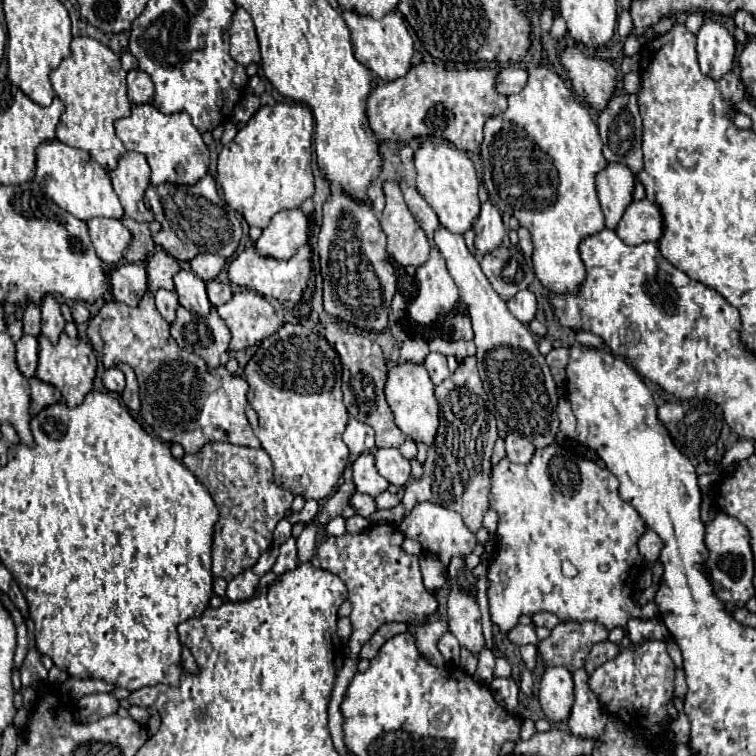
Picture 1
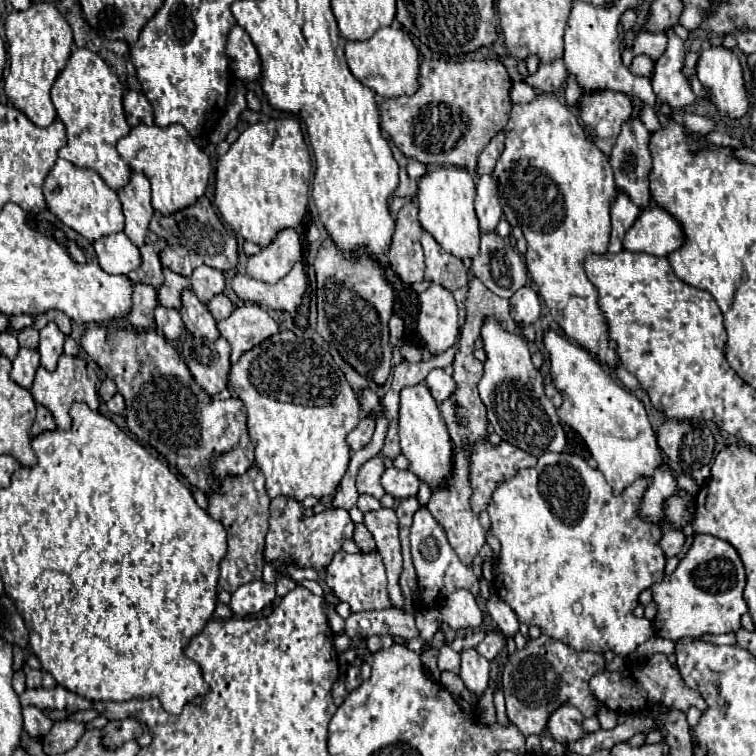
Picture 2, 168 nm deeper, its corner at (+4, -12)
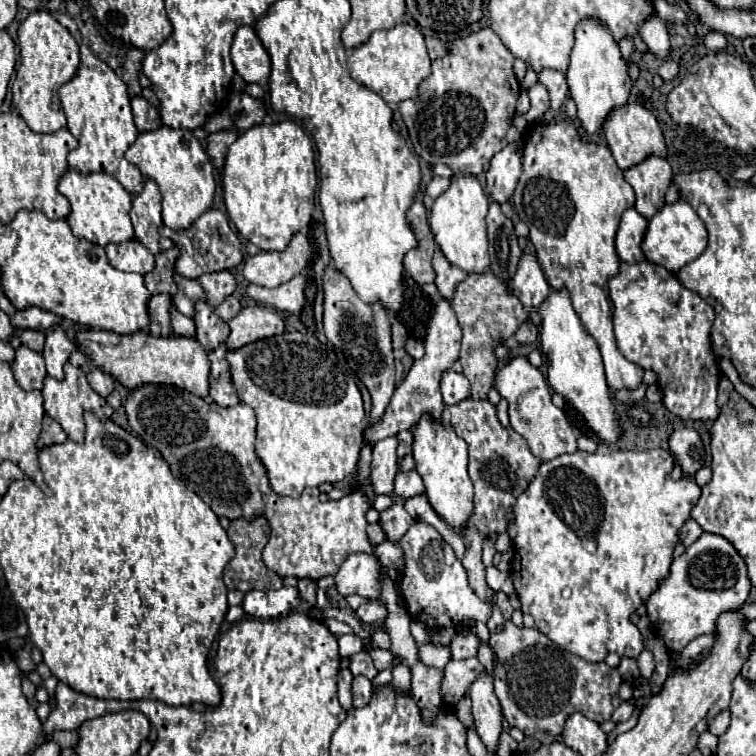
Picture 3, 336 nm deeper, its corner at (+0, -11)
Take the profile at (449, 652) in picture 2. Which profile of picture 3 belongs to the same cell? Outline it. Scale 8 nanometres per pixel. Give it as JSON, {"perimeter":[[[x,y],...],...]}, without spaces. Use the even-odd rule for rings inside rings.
{"perimeter":[[[469,657],[463,661],[449,661],[443,669],[443,685],[441,685],[441,699],[447,705],[457,705],[457,701],[469,691],[469,685],[483,675],[485,667],[479,663],[477,657]]]}

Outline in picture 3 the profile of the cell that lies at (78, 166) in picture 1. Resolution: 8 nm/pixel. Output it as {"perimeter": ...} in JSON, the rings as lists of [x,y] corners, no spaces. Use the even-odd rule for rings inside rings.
{"perimeter":[[[69,169],[59,183],[59,191],[71,203],[71,215],[67,217],[67,223],[71,225],[75,237],[83,237],[101,247],[109,243],[123,243],[133,239],[133,225],[129,219],[131,195],[123,189],[123,185],[115,177],[107,173],[81,175]]]}

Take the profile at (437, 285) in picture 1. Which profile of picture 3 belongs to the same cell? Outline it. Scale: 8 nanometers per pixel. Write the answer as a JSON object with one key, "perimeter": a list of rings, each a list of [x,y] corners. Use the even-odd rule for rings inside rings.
{"perimeter":[[[441,299],[437,301],[437,307],[435,307],[435,315],[429,323],[429,329],[427,329],[427,337],[425,337],[425,357],[419,359],[419,361],[413,361],[407,377],[403,379],[403,383],[395,389],[393,397],[391,397],[391,403],[383,415],[383,421],[373,425],[373,427],[367,427],[365,429],[365,439],[369,441],[381,441],[385,437],[391,437],[391,435],[397,435],[399,431],[413,431],[415,425],[419,423],[419,419],[429,413],[431,419],[439,421],[441,419],[441,413],[445,409],[445,403],[443,403],[443,397],[441,397],[441,389],[439,389],[439,381],[441,381],[441,375],[459,359],[459,349],[461,349],[461,327],[457,323],[457,317],[453,315],[453,309],[451,309],[451,303]]]}

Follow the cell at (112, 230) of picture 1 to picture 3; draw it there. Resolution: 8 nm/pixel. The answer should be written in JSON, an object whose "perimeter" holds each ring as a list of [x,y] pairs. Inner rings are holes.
{"perimeter":[[[135,239],[125,243],[111,243],[105,247],[109,263],[119,271],[131,271],[131,273],[149,273],[155,269],[155,257]]]}

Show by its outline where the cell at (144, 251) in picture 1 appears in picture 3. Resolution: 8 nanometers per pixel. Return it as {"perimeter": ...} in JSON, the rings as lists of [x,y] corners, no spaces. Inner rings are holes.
{"perimeter":[[[175,249],[173,251],[163,251],[155,257],[155,269],[145,275],[145,287],[155,295],[155,293],[169,293],[175,295],[177,293],[177,285],[173,281],[173,271],[171,271],[171,263],[175,257]]]}

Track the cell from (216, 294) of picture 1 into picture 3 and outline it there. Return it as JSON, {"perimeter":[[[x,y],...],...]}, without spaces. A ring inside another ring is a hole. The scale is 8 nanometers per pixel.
{"perimeter":[[[231,295],[229,299],[225,299],[217,309],[215,309],[215,313],[223,319],[223,321],[231,321],[237,313],[241,311],[241,305],[239,305],[239,301]]]}

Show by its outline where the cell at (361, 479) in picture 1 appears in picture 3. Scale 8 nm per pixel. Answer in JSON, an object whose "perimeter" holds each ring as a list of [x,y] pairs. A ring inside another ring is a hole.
{"perimeter":[[[387,437],[373,445],[373,461],[371,461],[371,483],[377,495],[393,493],[393,481],[399,471],[397,457],[397,439]]]}

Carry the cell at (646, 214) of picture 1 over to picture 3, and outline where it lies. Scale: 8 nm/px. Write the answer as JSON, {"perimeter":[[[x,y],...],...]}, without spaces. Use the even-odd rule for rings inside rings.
{"perimeter":[[[677,201],[665,205],[657,215],[649,219],[649,227],[645,231],[643,239],[643,253],[651,263],[657,263],[673,273],[677,273],[681,267],[697,259],[707,247],[707,229],[701,217],[695,213],[695,209],[687,201]]]}

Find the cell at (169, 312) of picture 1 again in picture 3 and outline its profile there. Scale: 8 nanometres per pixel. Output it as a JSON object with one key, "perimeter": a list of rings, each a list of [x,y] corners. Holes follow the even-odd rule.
{"perimeter":[[[177,309],[171,311],[171,325],[175,335],[183,335],[183,337],[193,337],[195,335],[195,321],[181,315]]]}

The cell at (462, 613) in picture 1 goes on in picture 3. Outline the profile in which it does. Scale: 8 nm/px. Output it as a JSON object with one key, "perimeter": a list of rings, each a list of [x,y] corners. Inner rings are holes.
{"perimeter":[[[481,675],[477,681],[473,681],[469,695],[473,699],[473,723],[475,731],[481,737],[487,751],[497,751],[499,735],[503,731],[503,715],[501,705],[493,693],[493,677]]]}

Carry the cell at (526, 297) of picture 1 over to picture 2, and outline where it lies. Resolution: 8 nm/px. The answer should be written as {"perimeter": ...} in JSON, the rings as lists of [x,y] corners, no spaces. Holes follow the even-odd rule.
{"perimeter":[[[525,286],[521,290],[517,290],[511,298],[511,318],[515,320],[515,324],[519,328],[531,326],[541,314],[541,304],[539,304],[539,296],[535,294],[533,288]]]}

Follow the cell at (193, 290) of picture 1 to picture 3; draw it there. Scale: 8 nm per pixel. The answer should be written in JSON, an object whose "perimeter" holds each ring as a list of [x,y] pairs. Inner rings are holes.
{"perimeter":[[[205,301],[197,303],[195,307],[195,323],[197,323],[197,339],[205,347],[205,351],[217,349],[229,337],[229,325],[213,313]]]}

